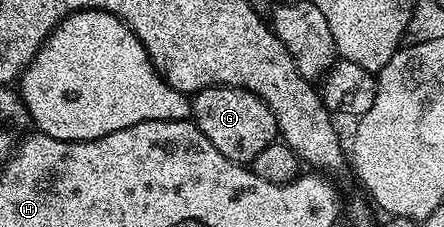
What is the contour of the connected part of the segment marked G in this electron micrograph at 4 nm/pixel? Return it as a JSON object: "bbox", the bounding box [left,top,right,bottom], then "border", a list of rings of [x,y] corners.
{"bbox":[191,85,277,166],"border":[[[214,85],[211,89],[200,90],[191,98],[191,102],[192,117],[194,123],[202,131],[202,135],[206,135],[206,139],[210,139],[210,143],[214,143],[214,147],[218,147],[218,151],[222,151],[222,155],[226,155],[226,159],[235,161],[237,165],[247,166],[258,155],[258,151],[264,150],[271,141],[277,140],[276,120],[270,107],[248,89]]]}

